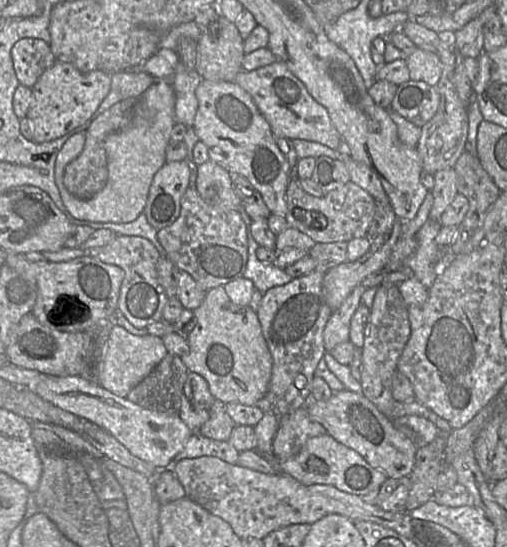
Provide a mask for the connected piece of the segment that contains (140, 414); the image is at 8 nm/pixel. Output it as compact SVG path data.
M41 374L33 385L19 387L26 387L53 405L97 424L112 434L131 454L151 463L158 470L169 468L174 457L194 434L179 415L167 415L143 408L127 397L117 396L80 375Z

